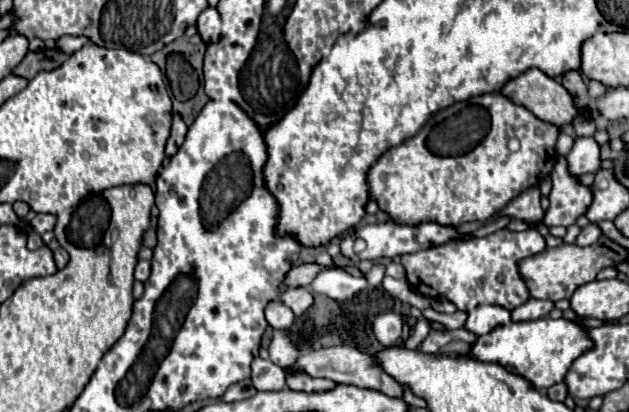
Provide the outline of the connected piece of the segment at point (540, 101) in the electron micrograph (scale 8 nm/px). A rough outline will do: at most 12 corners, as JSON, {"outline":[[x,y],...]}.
{"outline":[[539,68],[501,94],[555,126],[577,114],[571,94]]}

